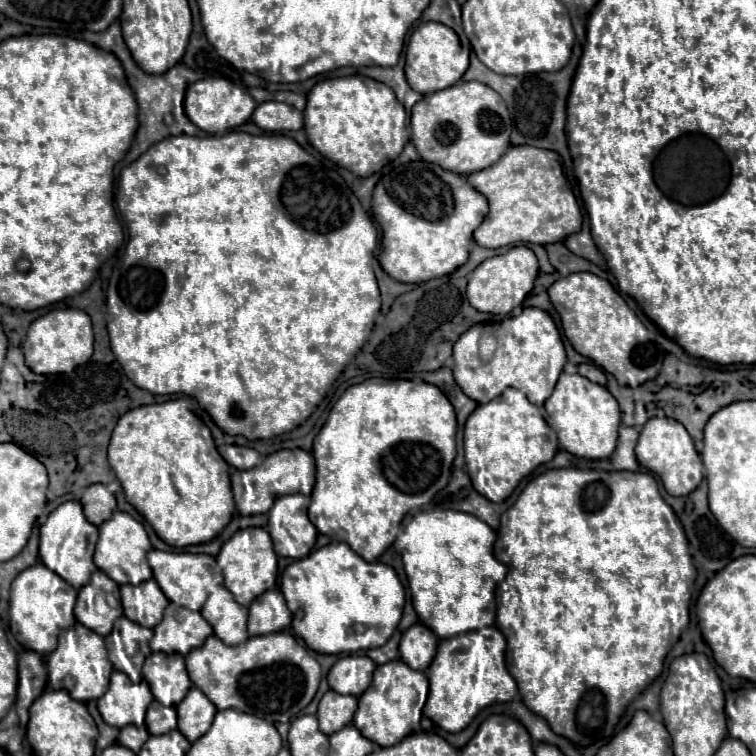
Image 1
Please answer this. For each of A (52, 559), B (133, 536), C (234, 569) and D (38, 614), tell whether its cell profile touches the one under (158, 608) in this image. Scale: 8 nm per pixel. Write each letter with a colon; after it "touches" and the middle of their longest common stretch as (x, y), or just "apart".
A: apart
B: touches (136, 584)
C: apart
D: apart

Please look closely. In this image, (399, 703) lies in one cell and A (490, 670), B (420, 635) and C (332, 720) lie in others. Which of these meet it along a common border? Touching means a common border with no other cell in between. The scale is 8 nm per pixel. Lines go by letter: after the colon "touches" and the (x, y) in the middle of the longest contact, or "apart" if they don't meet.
A: touches (428, 692)
B: touches (410, 666)
C: touches (355, 711)

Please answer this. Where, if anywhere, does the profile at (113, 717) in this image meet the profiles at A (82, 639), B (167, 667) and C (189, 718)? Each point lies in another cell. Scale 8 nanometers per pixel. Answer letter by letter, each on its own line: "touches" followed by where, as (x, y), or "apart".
A: touches (102, 695)
B: touches (149, 687)
C: apart

